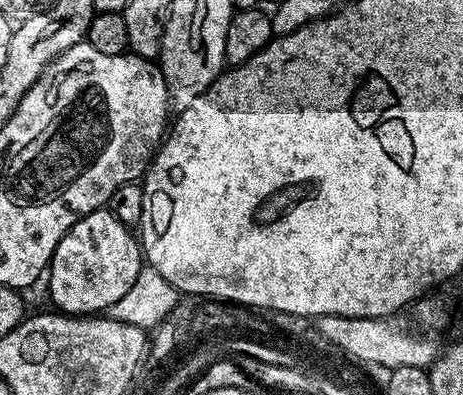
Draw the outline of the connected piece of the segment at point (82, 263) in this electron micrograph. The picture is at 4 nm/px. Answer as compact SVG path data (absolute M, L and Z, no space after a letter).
M103 208L92 212L88 216L84 216L66 235L64 240L60 240L60 244L56 248L56 252L52 256L48 267L48 279L50 278L50 298L55 302L57 309L61 313L69 316L98 316L103 312L109 311L112 304L116 304L116 300L120 300L120 296L124 296L124 292L128 292L128 288L132 288L132 284L136 284L136 276L142 271L144 265L144 255L139 239L136 237L135 231L129 226L125 226L118 217L108 208Z

